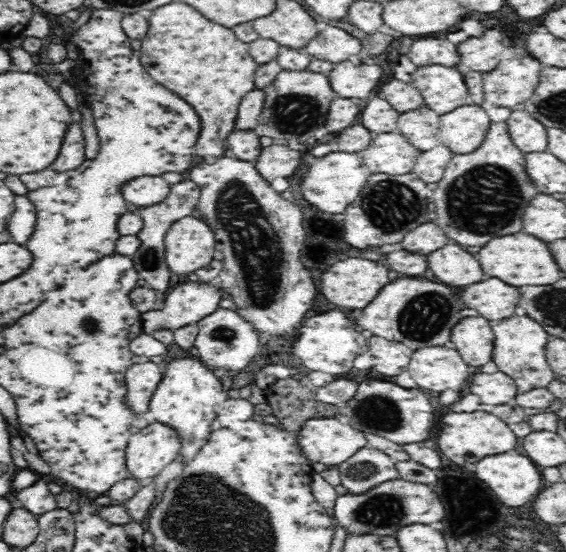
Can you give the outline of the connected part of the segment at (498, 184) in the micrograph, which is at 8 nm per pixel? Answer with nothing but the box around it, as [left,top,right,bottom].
[432,122,537,246]

